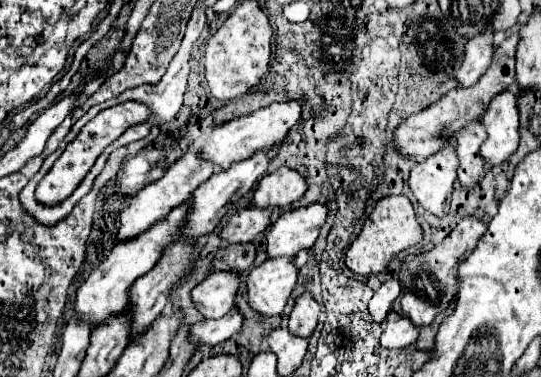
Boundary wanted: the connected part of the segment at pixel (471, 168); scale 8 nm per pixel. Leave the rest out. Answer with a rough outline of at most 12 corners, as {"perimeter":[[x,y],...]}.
{"perimeter":[[479,121],[457,131],[459,187],[485,177],[479,147],[487,133]]}

